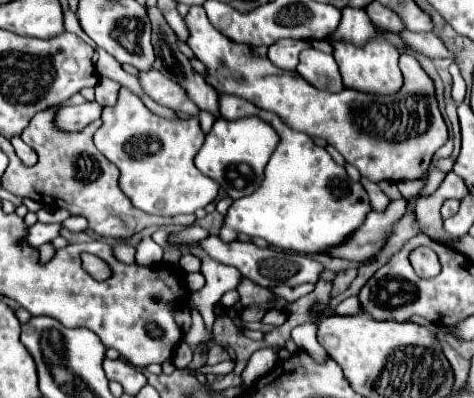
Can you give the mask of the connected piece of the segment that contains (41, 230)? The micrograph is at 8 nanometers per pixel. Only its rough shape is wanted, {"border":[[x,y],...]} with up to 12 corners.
{"border":[[41,222],[29,228],[28,241],[35,248],[60,235],[61,224]]}

